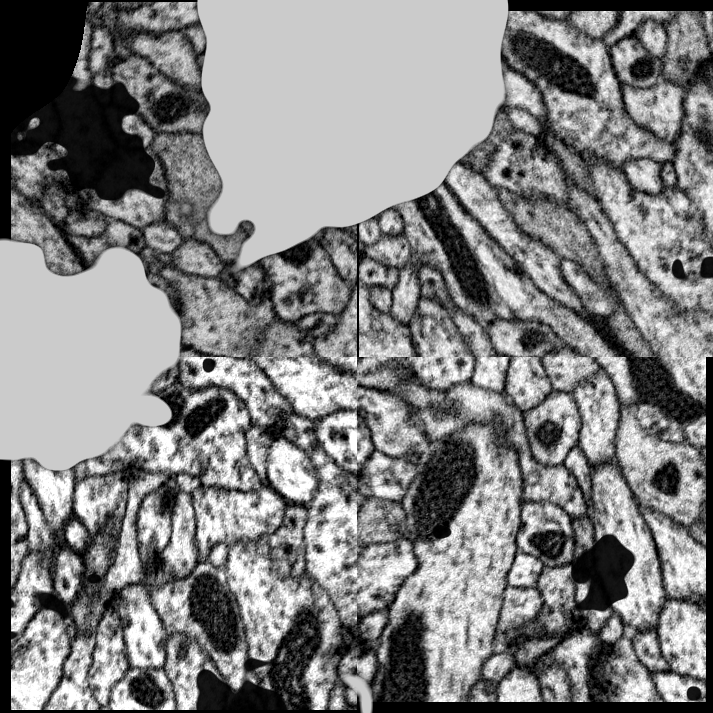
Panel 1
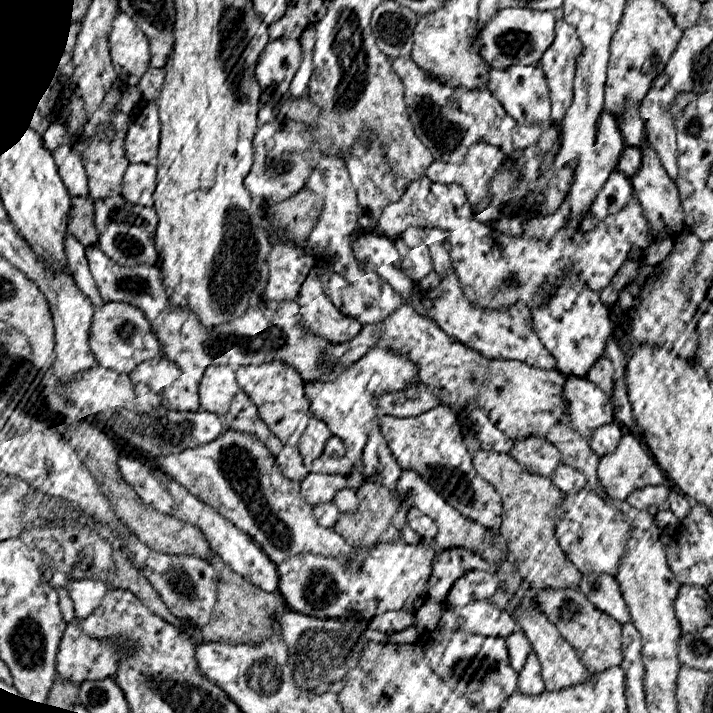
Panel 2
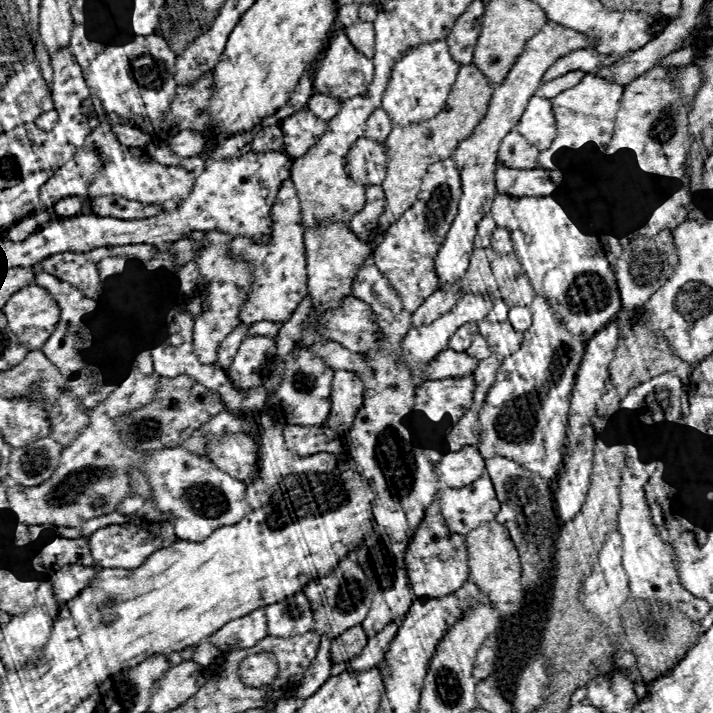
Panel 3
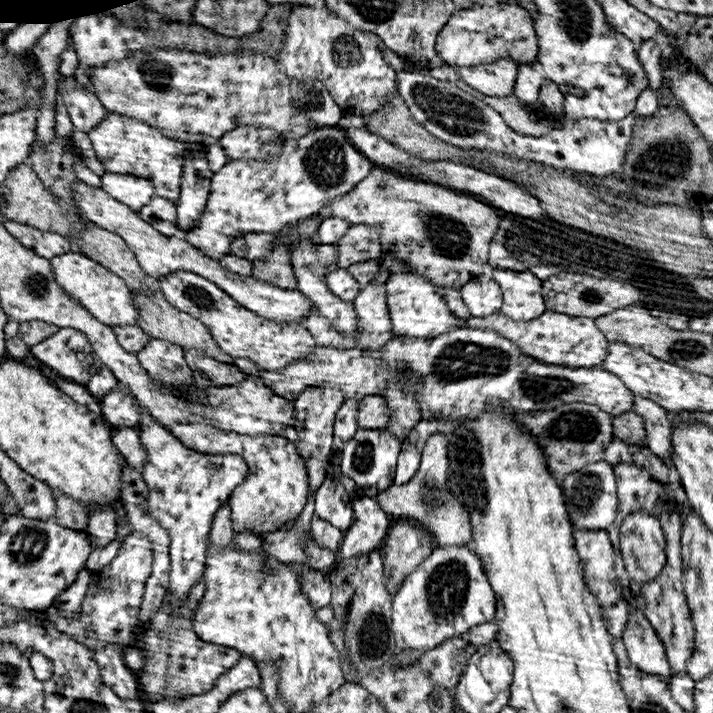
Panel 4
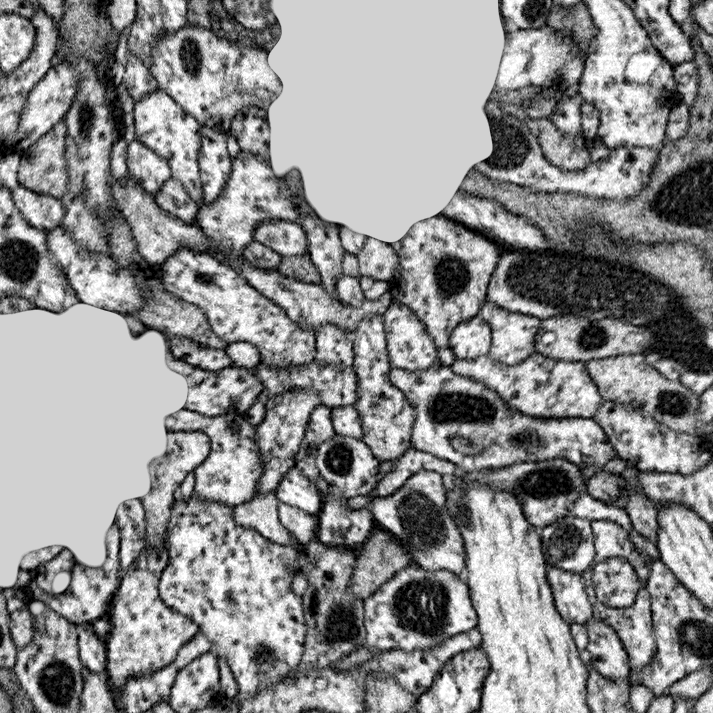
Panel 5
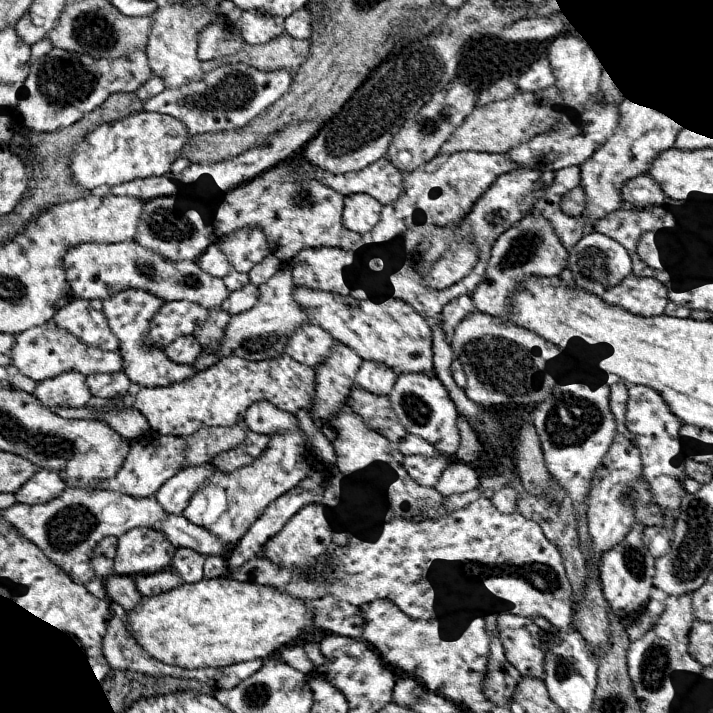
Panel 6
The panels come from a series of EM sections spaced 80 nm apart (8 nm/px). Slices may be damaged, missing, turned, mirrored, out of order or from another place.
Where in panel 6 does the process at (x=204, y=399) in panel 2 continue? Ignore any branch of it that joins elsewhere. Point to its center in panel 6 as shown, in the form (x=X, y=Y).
(x=362, y=212)

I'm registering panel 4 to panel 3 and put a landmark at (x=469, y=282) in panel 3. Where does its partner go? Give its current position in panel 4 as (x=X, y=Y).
(x=289, y=281)

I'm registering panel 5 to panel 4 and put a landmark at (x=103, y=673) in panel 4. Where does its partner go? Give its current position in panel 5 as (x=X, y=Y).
(x=81, y=641)

